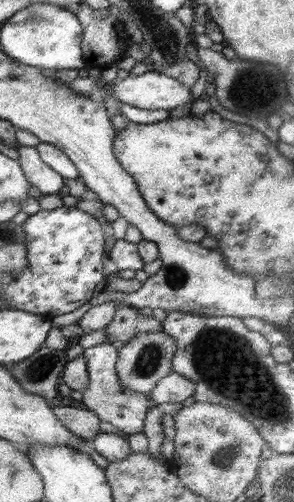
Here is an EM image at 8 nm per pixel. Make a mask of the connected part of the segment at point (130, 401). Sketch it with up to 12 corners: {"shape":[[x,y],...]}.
{"shape":[[117,347],[87,348],[83,408],[142,433],[148,395],[119,383]]}

